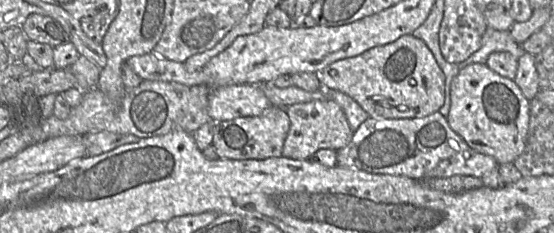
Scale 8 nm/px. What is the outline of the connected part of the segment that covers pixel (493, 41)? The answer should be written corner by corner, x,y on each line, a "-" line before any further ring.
487,27
480,48
465,60
462,69
474,63
485,64
489,55
494,52
507,52
516,59
526,53
521,45
513,40
510,31
498,31

